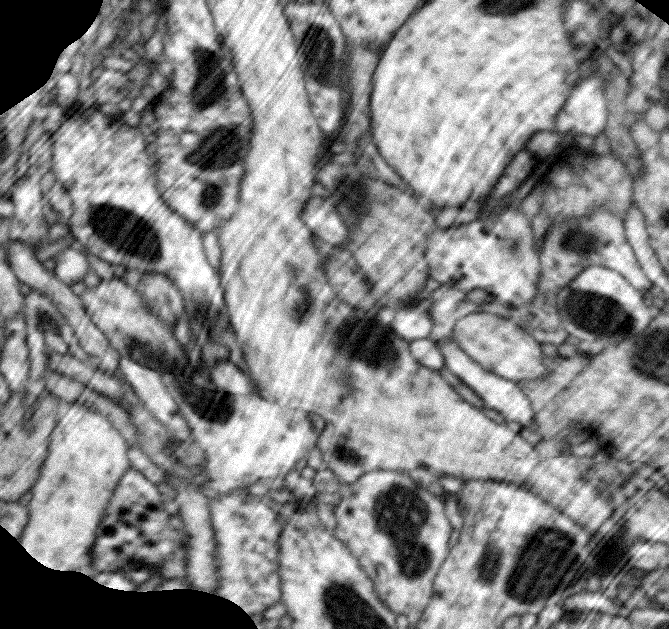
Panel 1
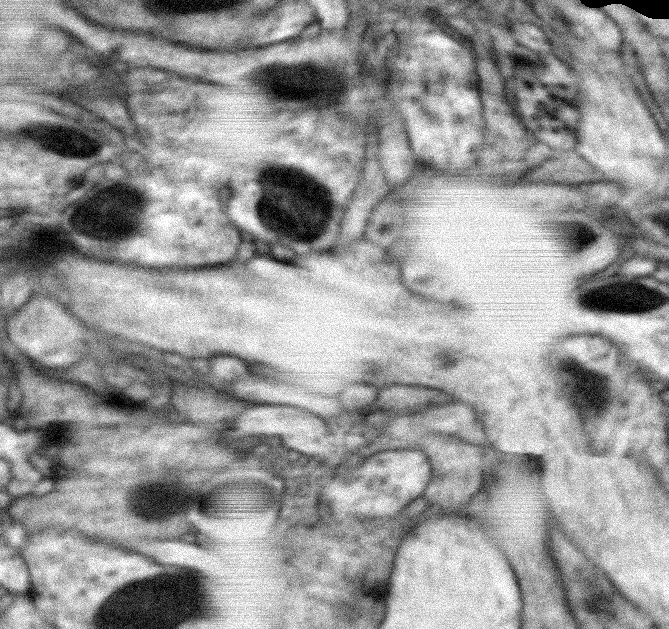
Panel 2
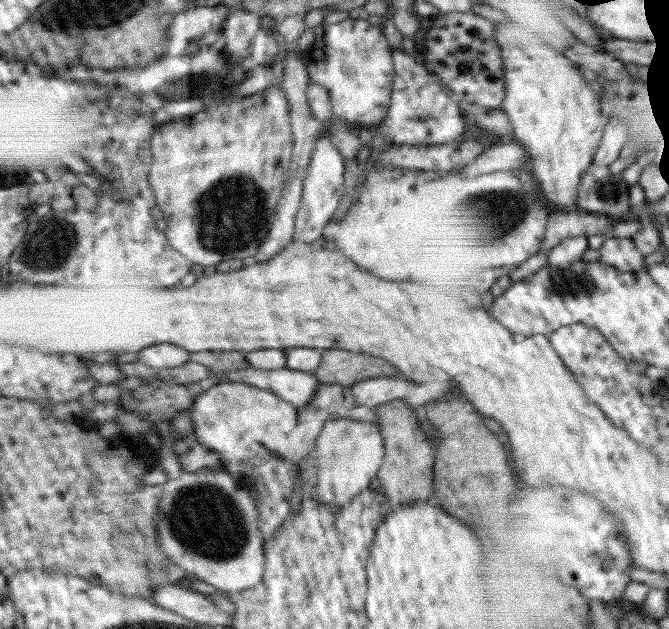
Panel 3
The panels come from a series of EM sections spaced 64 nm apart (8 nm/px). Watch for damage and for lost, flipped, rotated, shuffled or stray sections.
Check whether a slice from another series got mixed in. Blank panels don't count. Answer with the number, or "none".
none

